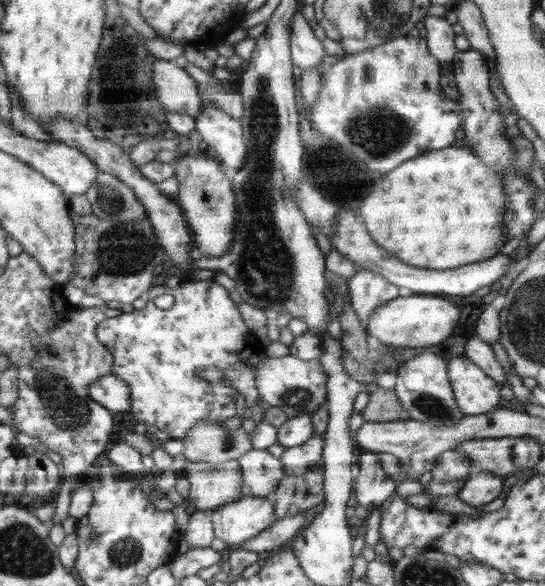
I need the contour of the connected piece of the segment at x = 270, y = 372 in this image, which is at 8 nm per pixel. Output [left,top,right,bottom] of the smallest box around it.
[254,354,328,419]

